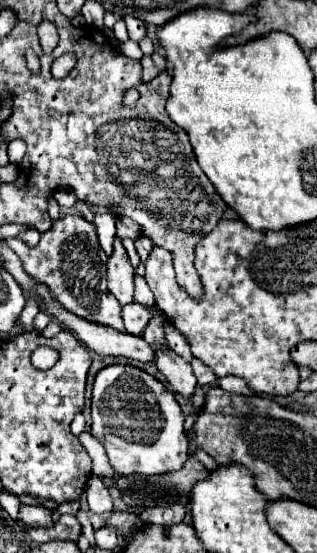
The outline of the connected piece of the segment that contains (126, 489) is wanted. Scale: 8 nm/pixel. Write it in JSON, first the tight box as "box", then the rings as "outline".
{"box":[114,458,210,514],"outline":[[[188,458],[186,464],[182,466],[182,470],[178,472],[170,472],[164,476],[130,476],[130,478],[120,478],[116,484],[120,486],[120,498],[124,500],[122,508],[114,508],[114,510],[126,510],[132,514],[142,514],[144,508],[150,506],[168,506],[168,504],[182,504],[182,506],[190,506],[190,488],[194,486],[194,482],[200,482],[202,478],[206,478],[210,472],[206,470],[206,466],[202,462],[198,462],[196,458]]]}

